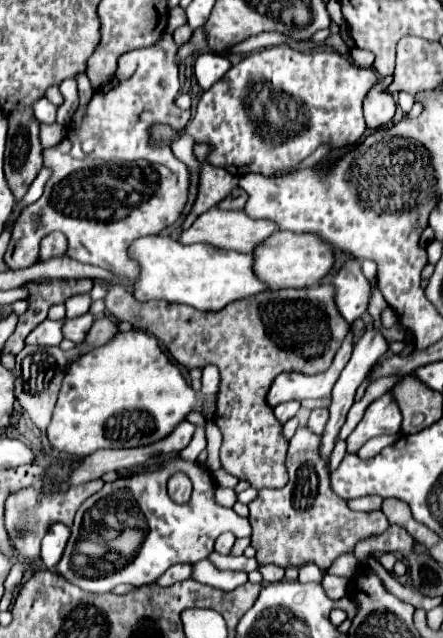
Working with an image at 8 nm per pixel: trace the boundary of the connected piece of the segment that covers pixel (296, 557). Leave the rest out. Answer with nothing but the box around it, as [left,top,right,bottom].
[249,427,389,571]

